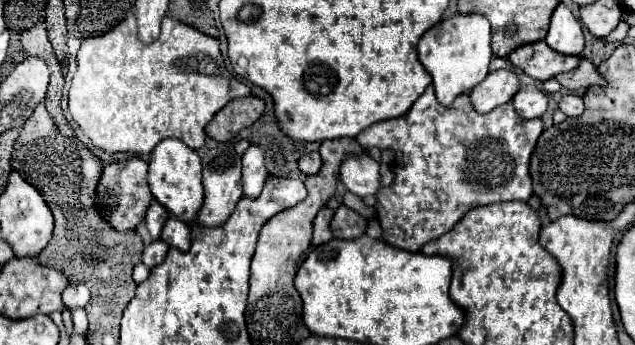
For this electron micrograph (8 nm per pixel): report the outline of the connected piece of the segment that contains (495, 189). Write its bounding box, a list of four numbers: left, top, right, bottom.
[357,87,543,251]

